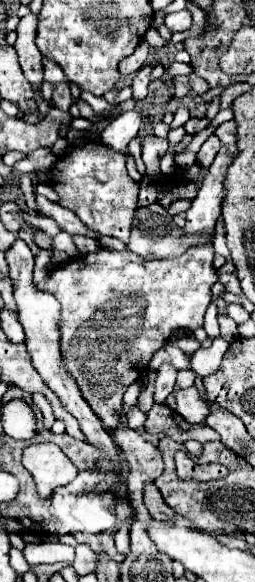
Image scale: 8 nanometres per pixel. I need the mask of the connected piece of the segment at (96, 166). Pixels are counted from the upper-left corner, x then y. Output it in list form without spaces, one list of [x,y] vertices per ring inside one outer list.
[[[83,140],[71,146],[67,154],[57,160],[57,164],[51,168],[49,184],[53,184],[55,192],[59,194],[59,204],[73,210],[85,226],[97,230],[103,236],[129,242],[139,186],[129,178],[123,154],[101,142]]]

